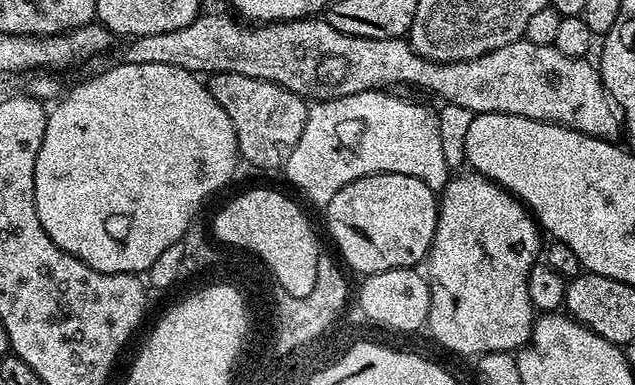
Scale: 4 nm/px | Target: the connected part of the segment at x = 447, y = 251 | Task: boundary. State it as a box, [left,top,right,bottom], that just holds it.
[425,171,541,358]

